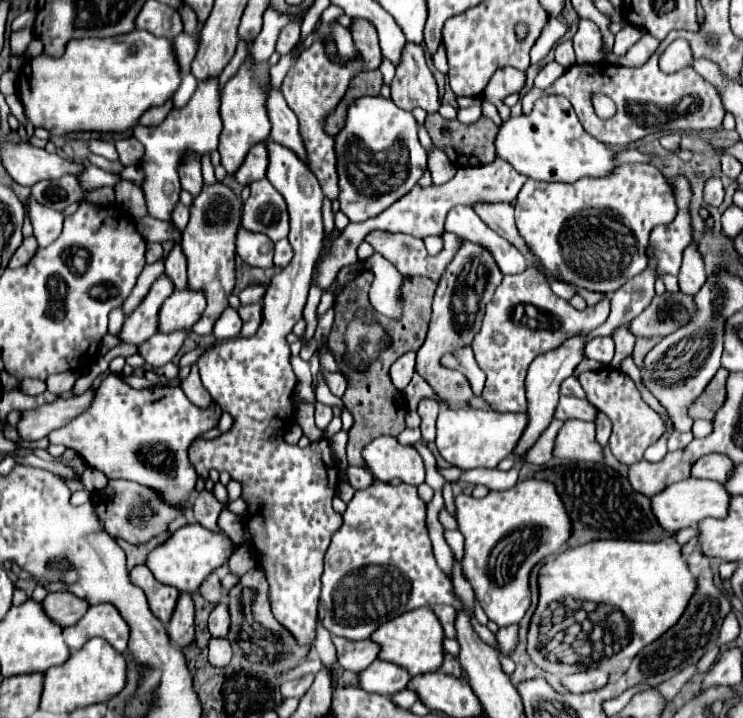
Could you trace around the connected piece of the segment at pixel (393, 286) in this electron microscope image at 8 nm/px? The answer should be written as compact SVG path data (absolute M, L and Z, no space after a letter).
M374 253L366 261L366 269L374 273L374 281L370 287L370 303L376 311L384 313L386 317L400 317L402 307L398 303L402 275L390 261L386 261L380 253Z

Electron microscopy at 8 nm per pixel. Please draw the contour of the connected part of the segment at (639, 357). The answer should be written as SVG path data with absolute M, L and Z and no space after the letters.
M640 337L636 339L632 358L634 363L638 366L638 369L644 368L644 355L646 355L646 353L648 353L648 349L652 349L658 341L660 341L660 337L654 337L654 339Z

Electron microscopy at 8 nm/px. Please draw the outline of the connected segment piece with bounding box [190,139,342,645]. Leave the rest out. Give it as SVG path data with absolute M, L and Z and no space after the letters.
M268 139L268 151L270 165L266 177L286 199L290 213L288 241L294 249L294 257L266 287L258 333L248 339L226 339L202 353L196 361L203 386L212 401L234 417L234 425L216 439L194 441L190 461L198 475L208 475L210 469L228 471L234 481L248 485L248 491L242 491L242 499L248 505L248 519L256 515L262 517L262 521L248 521L248 525L252 529L256 561L266 573L274 619L296 637L298 645L312 645L318 625L316 607L324 553L334 531L342 525L342 515L332 509L338 485L338 463L332 457L328 439L318 439L304 449L284 441L286 427L294 417L292 393L296 385L286 335L302 317L312 271L320 255L324 233L320 209L324 193L310 169L290 149Z

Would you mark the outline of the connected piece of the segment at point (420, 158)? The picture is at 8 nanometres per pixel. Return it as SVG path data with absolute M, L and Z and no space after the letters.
M360 97L350 105L346 125L336 135L336 155L340 177L340 211L352 223L362 223L388 209L394 201L398 201L398 197L404 197L418 183L422 171L426 169L426 151L418 141L418 125L414 115L398 109L392 99L384 97Z

